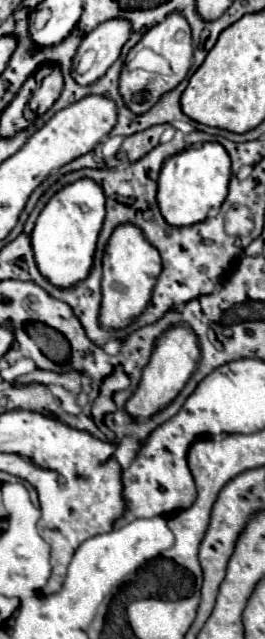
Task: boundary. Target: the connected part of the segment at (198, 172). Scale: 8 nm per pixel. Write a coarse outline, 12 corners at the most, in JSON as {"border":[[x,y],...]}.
{"border":[[223,145],[169,157],[157,203],[169,225],[217,211],[231,177]]}

